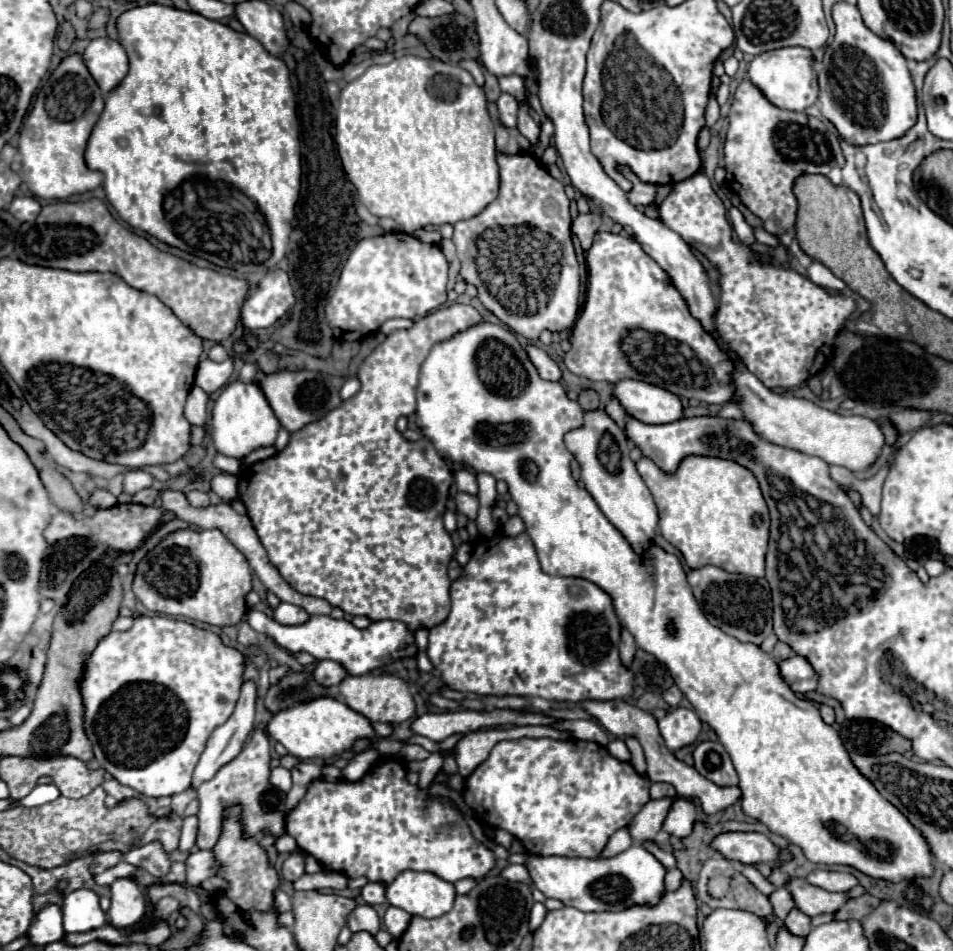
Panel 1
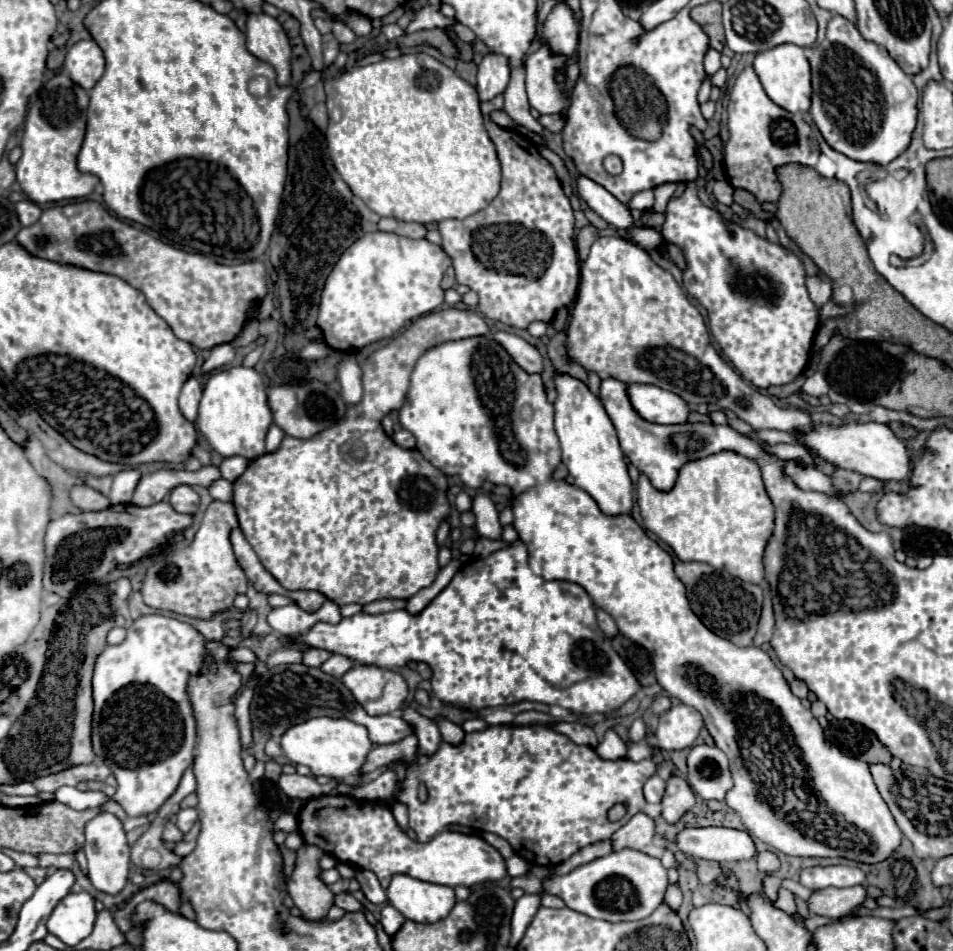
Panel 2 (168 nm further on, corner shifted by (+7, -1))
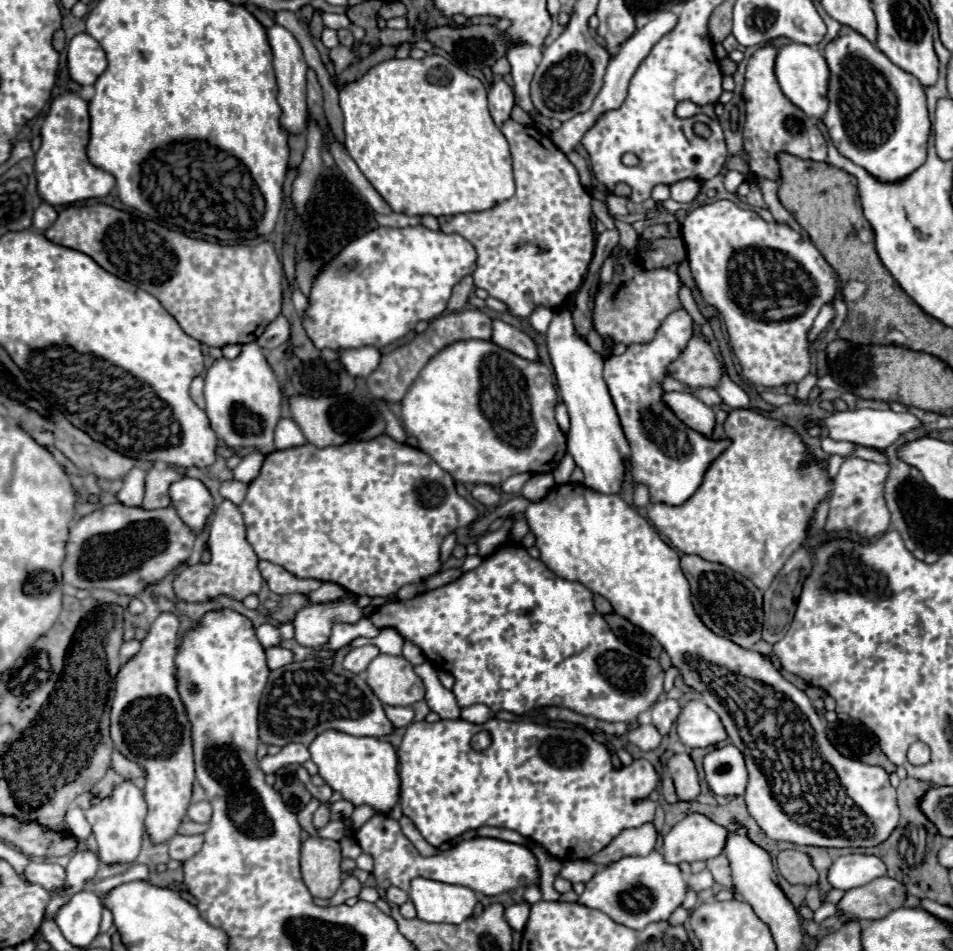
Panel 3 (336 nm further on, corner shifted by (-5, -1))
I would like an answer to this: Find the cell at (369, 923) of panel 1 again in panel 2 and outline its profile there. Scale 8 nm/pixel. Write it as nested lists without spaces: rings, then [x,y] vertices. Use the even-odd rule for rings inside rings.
[[[338,893],[334,895],[334,905],[342,907],[344,911],[362,911],[362,903],[352,897],[352,893]]]

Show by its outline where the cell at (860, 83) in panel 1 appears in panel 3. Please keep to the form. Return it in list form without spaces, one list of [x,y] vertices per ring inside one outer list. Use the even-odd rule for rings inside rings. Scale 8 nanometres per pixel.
[[[842,27],[838,37],[830,41],[824,49],[824,59],[830,69],[830,83],[828,83],[828,111],[822,117],[828,135],[836,149],[852,159],[856,165],[864,167],[872,175],[884,181],[902,179],[910,175],[916,167],[920,167],[926,159],[926,143],[930,135],[930,119],[926,109],[926,93],[922,83],[894,65],[876,45],[872,45],[864,35],[854,31],[852,27]]]

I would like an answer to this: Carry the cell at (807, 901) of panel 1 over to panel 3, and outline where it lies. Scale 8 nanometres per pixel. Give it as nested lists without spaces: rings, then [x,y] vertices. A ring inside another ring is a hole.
[[[880,877],[864,887],[846,891],[844,897],[838,901],[836,909],[842,913],[850,913],[856,919],[872,921],[882,919],[890,911],[902,907],[904,899],[906,891],[902,883],[890,877]]]

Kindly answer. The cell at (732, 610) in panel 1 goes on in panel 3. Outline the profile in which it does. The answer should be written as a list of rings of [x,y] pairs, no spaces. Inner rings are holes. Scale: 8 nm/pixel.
[[[682,555],[680,565],[692,587],[692,605],[708,629],[746,649],[762,639],[762,591],[750,579],[720,563],[702,561],[698,555]]]

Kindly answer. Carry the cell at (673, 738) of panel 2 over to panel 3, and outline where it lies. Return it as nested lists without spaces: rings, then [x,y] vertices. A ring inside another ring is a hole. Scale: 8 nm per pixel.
[[[698,699],[682,707],[676,719],[676,733],[678,739],[690,749],[716,745],[726,739],[726,731],[720,723],[720,717],[704,701]]]

